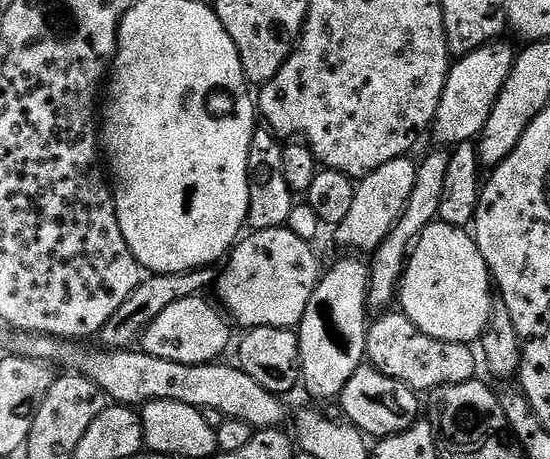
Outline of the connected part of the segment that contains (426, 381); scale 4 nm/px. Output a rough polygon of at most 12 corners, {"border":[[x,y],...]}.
{"border":[[401,312],[367,327],[374,370],[416,392],[476,381],[468,343]]}

